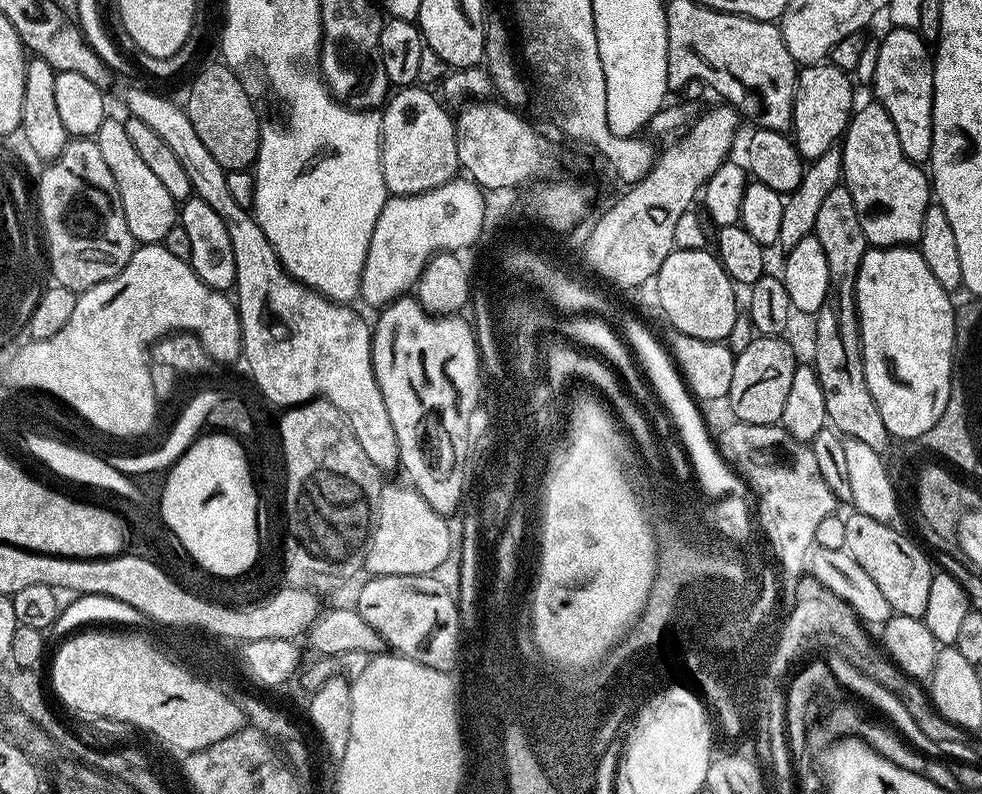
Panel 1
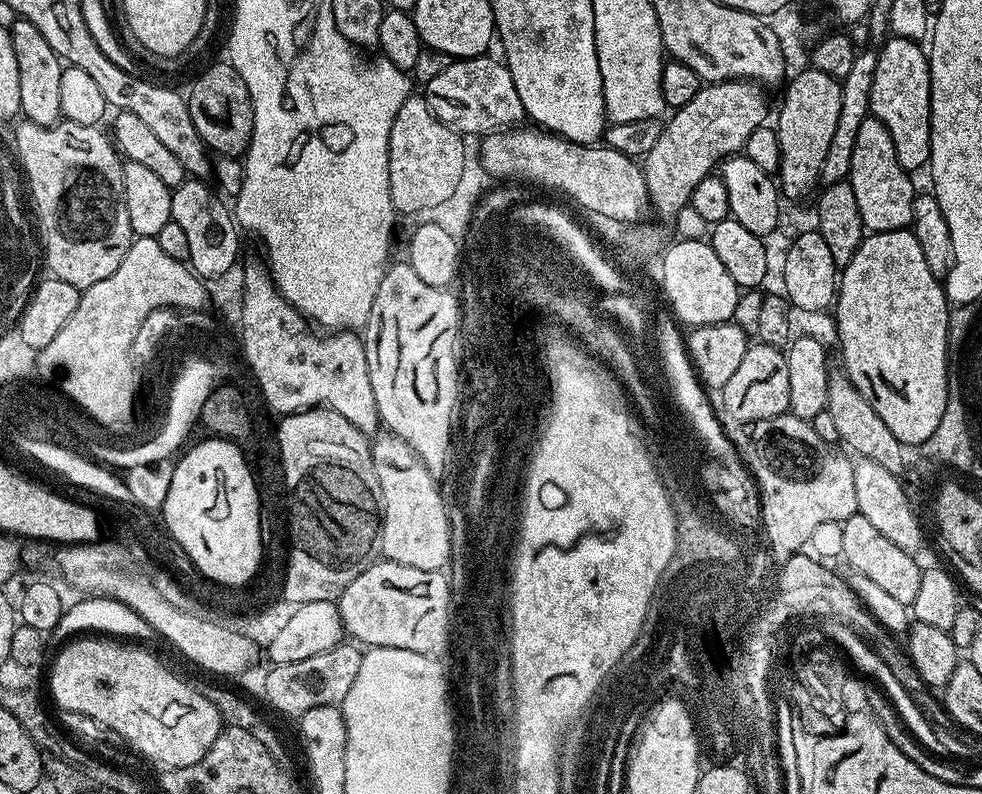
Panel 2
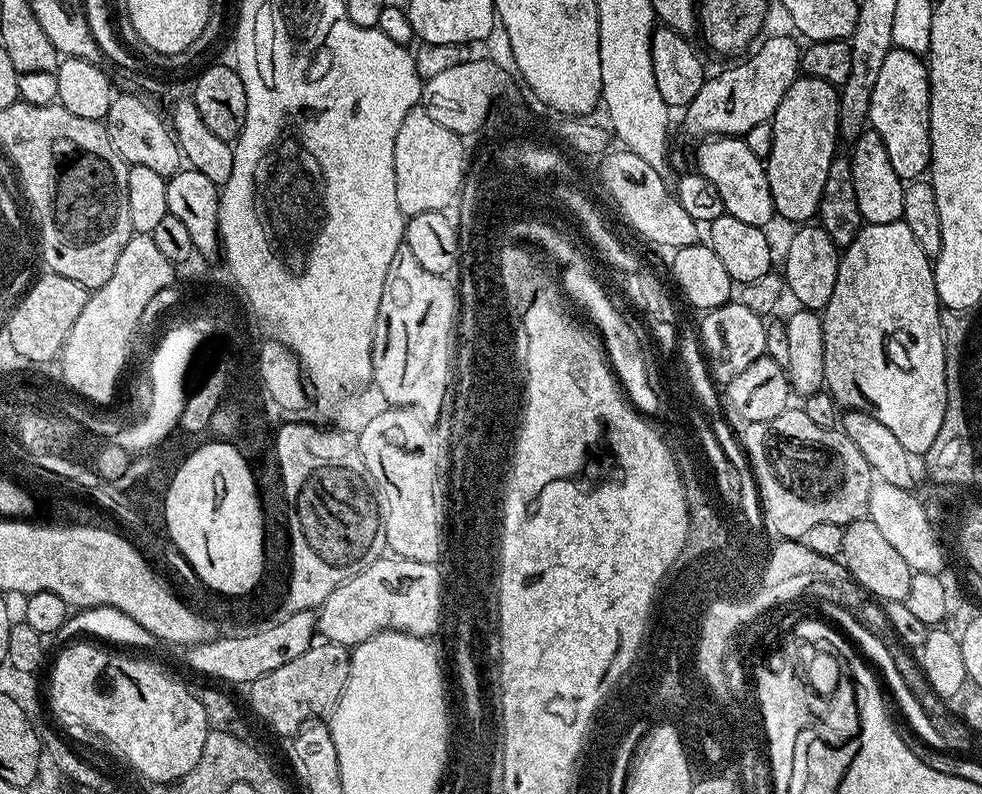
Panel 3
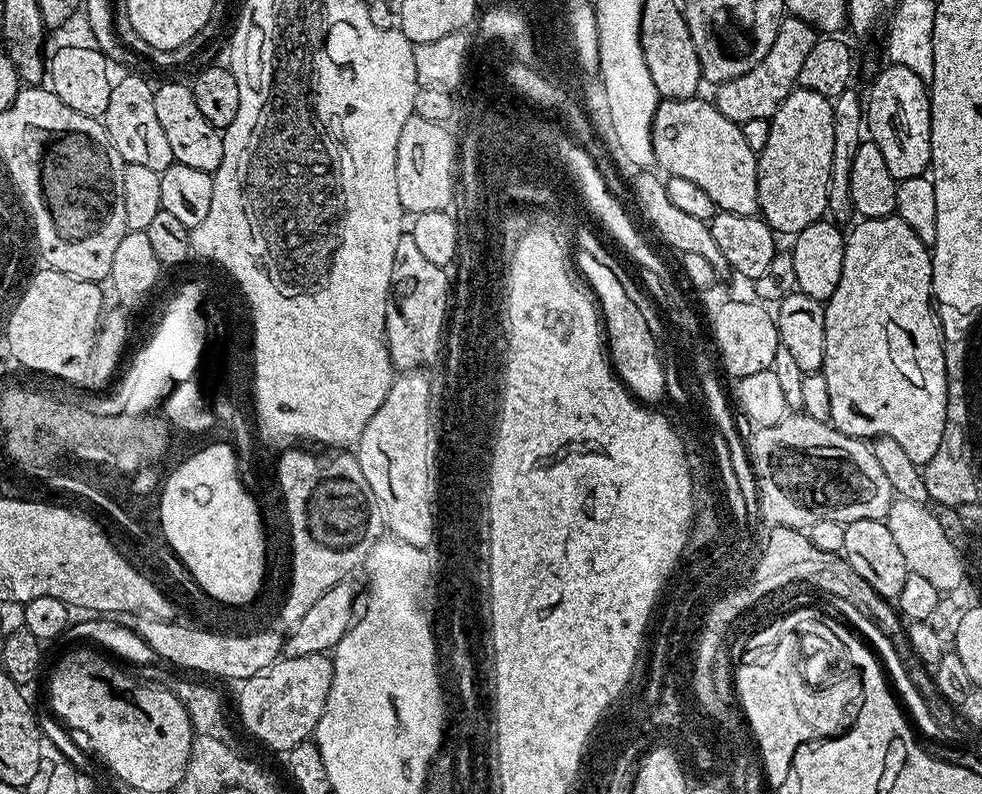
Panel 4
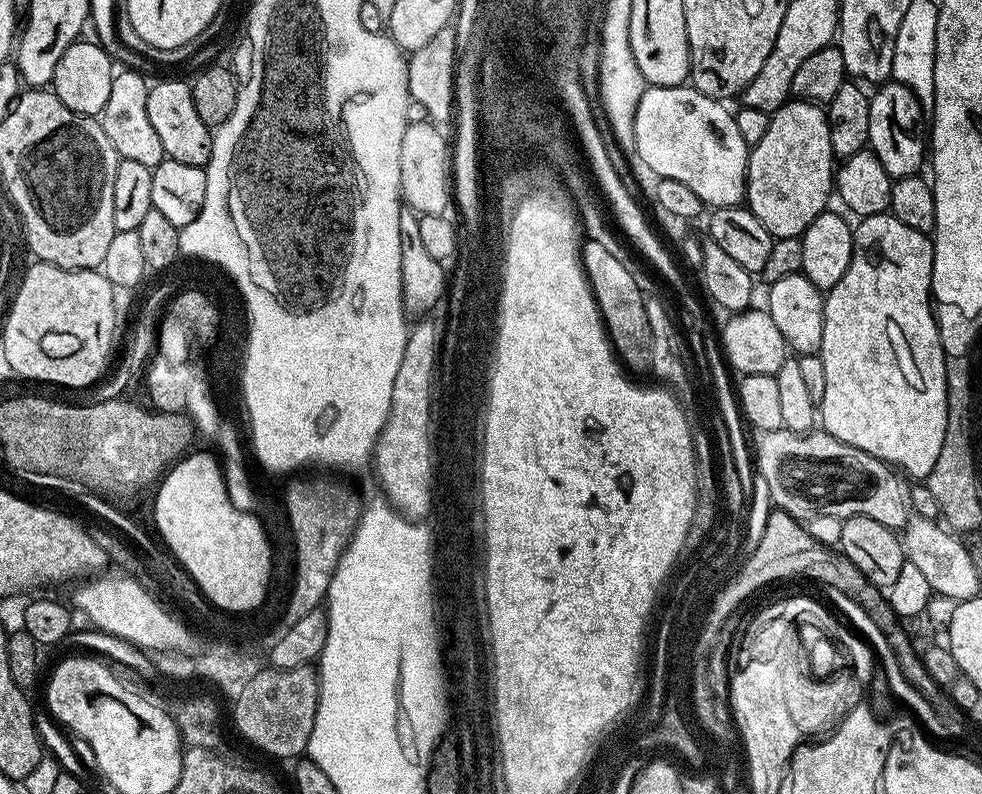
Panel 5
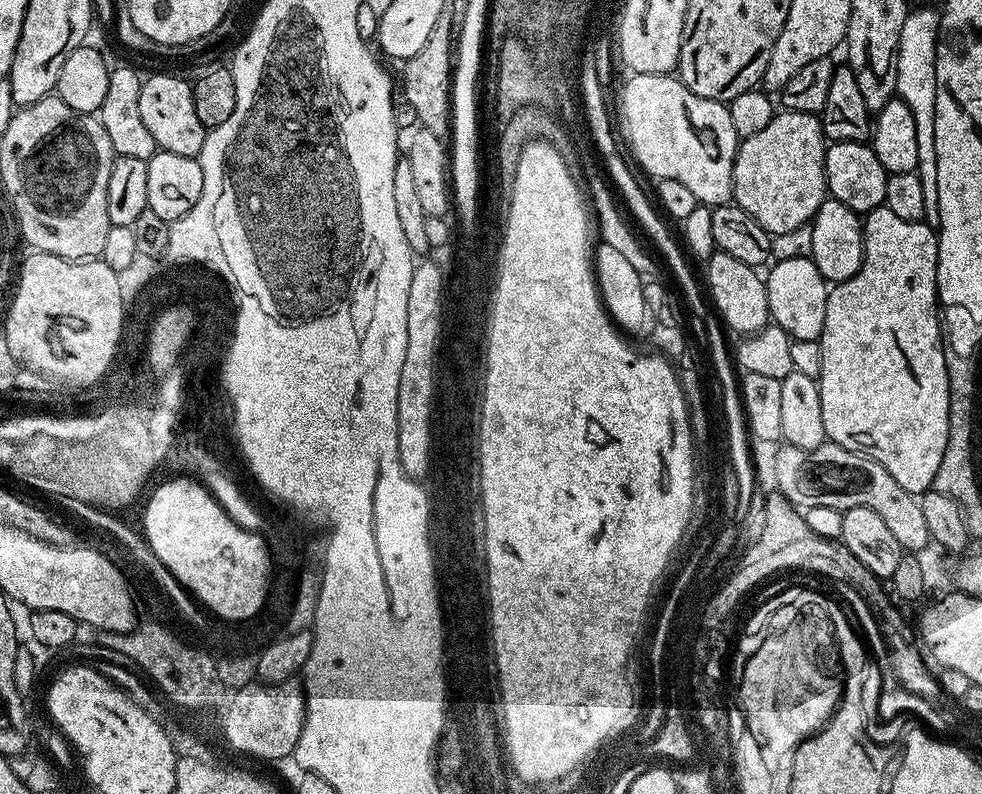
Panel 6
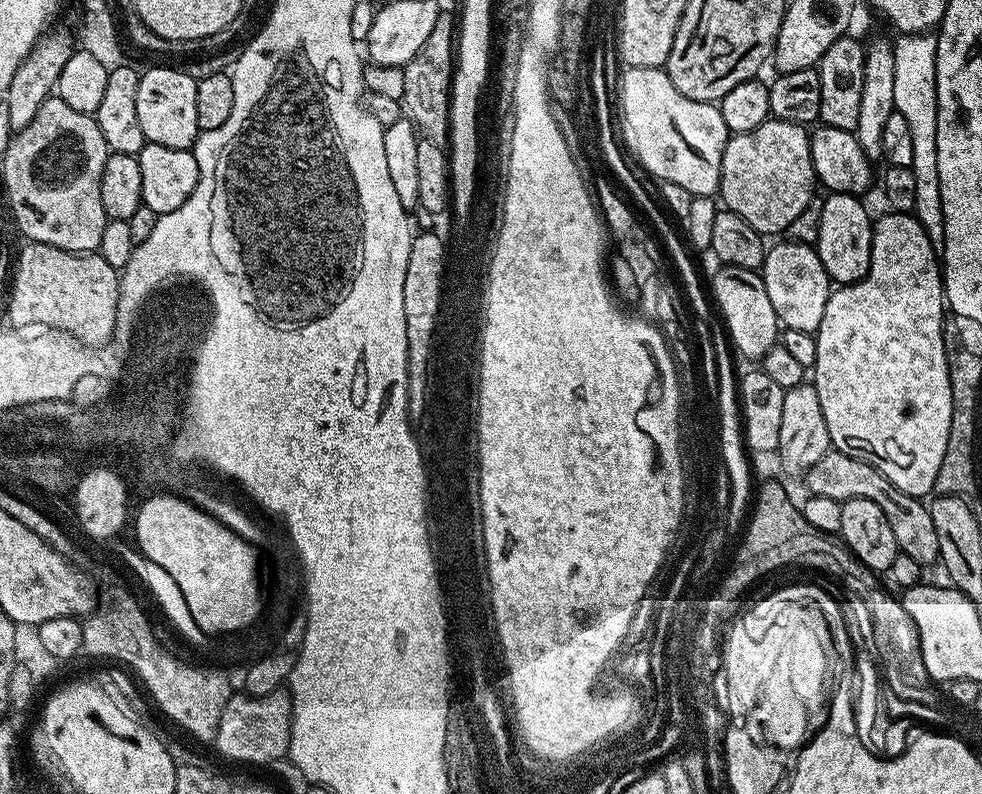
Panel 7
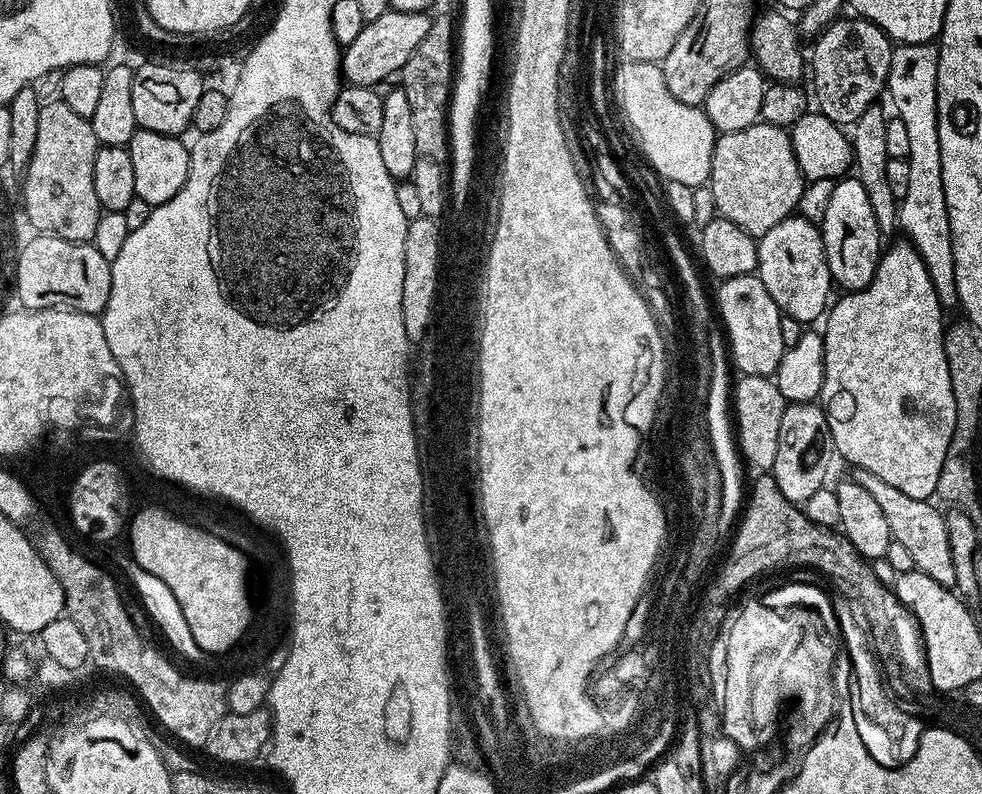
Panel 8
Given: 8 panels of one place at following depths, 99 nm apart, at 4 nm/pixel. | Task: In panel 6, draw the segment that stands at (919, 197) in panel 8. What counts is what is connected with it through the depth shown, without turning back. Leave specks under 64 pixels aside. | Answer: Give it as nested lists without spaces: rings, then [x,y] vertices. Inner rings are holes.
[[[913,7],[906,22],[902,22],[902,34],[898,38],[898,82],[896,96],[914,114],[914,127],[918,130],[918,166],[922,190],[926,194],[924,220],[939,225],[938,214],[938,162],[934,154],[934,110],[936,109],[936,43],[940,33],[940,12],[932,8]]]

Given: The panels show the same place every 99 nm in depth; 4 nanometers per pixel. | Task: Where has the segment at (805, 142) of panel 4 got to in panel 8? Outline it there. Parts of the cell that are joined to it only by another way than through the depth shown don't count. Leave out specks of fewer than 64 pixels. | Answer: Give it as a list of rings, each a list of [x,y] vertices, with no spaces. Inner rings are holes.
[[[757,122],[746,130],[717,135],[710,185],[717,213],[759,238],[797,211],[806,181],[794,158],[791,135],[773,124]]]

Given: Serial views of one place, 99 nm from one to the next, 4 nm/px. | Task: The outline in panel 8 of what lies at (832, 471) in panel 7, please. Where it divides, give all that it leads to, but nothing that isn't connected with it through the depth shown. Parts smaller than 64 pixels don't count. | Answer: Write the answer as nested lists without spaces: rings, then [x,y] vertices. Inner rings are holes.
[[[853,467],[850,472],[851,479],[858,482],[873,496],[874,502],[882,506],[882,514],[886,514],[886,522],[890,526],[890,534],[893,540],[902,542],[910,558],[914,558],[914,569],[917,572],[934,578],[934,582],[945,586],[952,586],[956,583],[954,574],[954,557],[950,555],[950,542],[946,538],[945,513],[939,512],[932,505],[931,499],[919,500],[910,498],[910,494],[902,494],[902,490],[890,486],[890,482],[882,482],[878,474],[870,474],[866,470]]]

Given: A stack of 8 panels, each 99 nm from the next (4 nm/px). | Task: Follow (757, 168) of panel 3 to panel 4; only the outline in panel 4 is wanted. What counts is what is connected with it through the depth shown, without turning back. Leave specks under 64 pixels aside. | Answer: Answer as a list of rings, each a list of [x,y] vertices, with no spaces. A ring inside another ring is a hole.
[[[661,99],[652,123],[652,145],[657,165],[661,169],[664,167],[668,176],[687,178],[689,182],[702,186],[702,190],[706,190],[706,194],[710,194],[710,198],[714,198],[719,211],[755,216],[760,211],[758,174],[756,173],[757,153],[752,152],[750,146],[746,146],[744,129],[741,125],[721,114],[711,99],[700,99]]]

